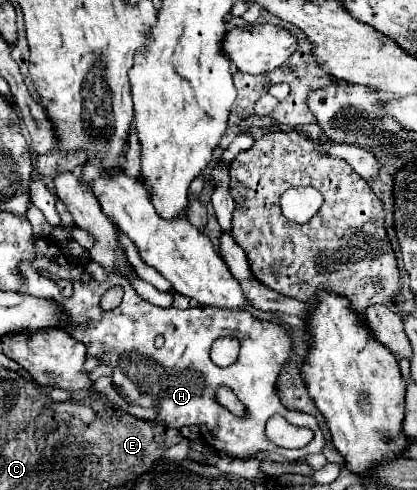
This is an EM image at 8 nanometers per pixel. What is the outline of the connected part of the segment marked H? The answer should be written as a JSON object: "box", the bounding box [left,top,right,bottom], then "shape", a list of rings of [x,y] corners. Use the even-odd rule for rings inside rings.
{"box":[18,238,326,460],"shape":[[[38,238],[38,242],[34,242],[34,258],[30,262],[22,262],[22,266],[18,266],[18,274],[22,274],[22,294],[50,298],[62,306],[62,314],[66,314],[66,322],[70,322],[72,336],[86,344],[88,356],[112,370],[112,384],[124,400],[158,410],[154,424],[170,428],[198,426],[212,448],[234,458],[256,458],[258,450],[268,450],[282,454],[288,460],[300,460],[306,454],[322,452],[326,446],[324,434],[314,416],[288,410],[280,402],[276,382],[282,364],[290,356],[290,336],[280,324],[260,320],[254,314],[240,310],[230,312],[202,306],[176,310],[152,306],[142,300],[120,274],[106,274],[106,270],[96,266],[94,260],[88,260],[88,264],[74,264],[64,256],[62,248],[48,238]],[[38,268],[46,274],[38,274]],[[58,280],[70,280],[74,284],[72,298],[64,298],[60,294]],[[110,286],[124,288],[122,304],[114,310],[102,310],[100,298]],[[156,336],[164,338],[162,346],[156,346]],[[222,336],[230,336],[240,342],[236,362],[226,368],[216,366],[208,356],[210,346]],[[222,386],[230,388],[246,406],[246,416],[234,416],[226,406],[214,402],[214,394]],[[274,414],[284,416],[294,426],[310,428],[314,432],[314,440],[300,450],[288,450],[272,444],[266,438],[266,422]]]}

